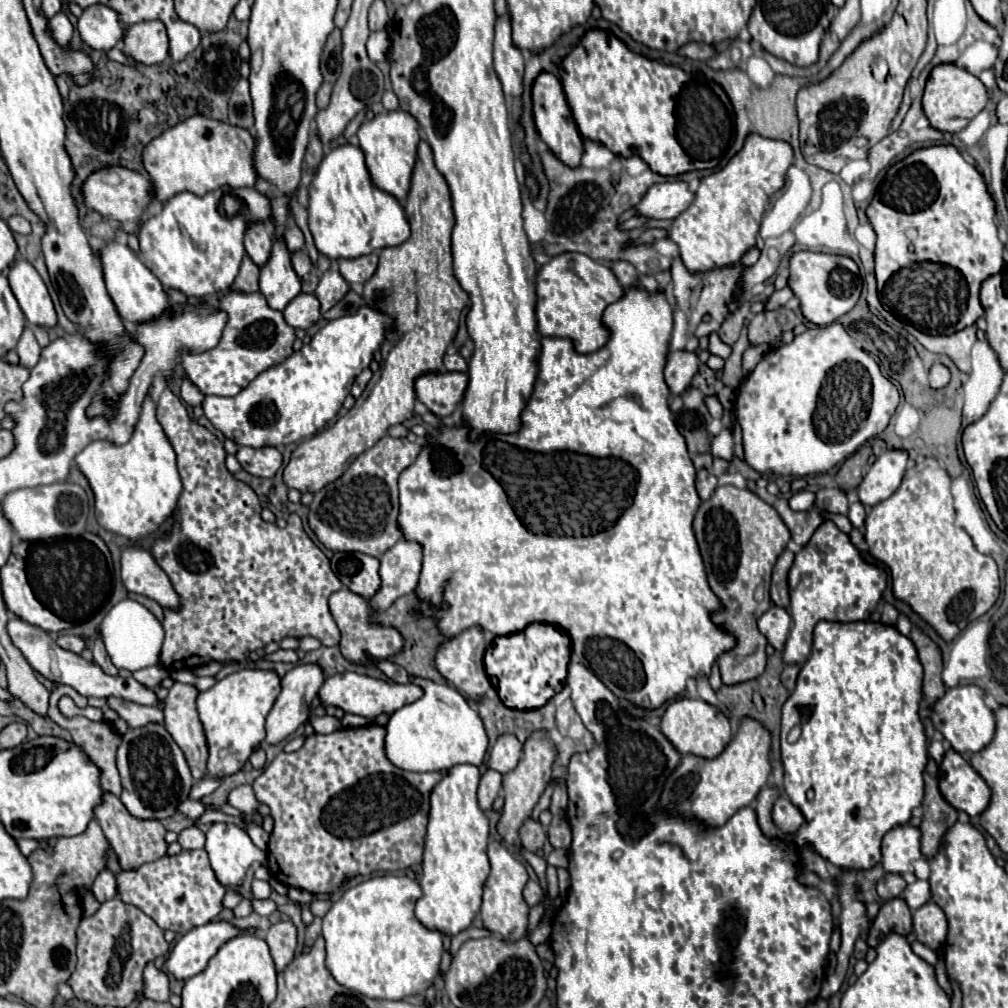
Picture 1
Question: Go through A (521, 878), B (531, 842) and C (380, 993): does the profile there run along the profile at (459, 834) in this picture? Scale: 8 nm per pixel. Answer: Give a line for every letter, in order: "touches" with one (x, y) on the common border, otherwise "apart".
A: touches (486, 877)
B: apart
C: touches (418, 919)

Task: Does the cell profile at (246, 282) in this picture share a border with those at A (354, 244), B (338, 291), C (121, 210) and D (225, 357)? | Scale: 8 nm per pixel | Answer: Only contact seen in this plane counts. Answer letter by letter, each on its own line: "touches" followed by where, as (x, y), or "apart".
A: apart
B: apart
C: apart
D: touches (248, 292)

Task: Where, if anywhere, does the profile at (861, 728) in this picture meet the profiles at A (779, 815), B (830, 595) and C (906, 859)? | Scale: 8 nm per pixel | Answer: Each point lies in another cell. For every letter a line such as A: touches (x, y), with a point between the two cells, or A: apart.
A: touches (801, 813)
B: touches (829, 620)
C: touches (884, 835)

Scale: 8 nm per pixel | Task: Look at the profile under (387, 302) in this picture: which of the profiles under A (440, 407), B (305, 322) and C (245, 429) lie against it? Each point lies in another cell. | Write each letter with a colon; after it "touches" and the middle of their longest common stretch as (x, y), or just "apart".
A: touches (417, 377)
B: apart
C: touches (384, 316)

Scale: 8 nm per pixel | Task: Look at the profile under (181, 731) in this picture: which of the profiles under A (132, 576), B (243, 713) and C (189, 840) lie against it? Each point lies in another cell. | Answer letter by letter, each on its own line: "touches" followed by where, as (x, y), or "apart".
A: apart
B: touches (204, 732)
C: apart

